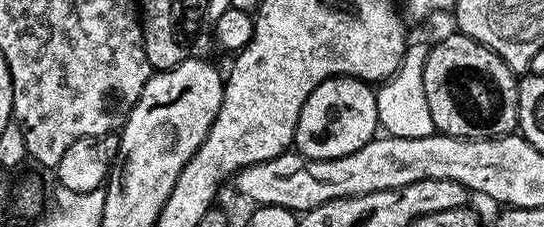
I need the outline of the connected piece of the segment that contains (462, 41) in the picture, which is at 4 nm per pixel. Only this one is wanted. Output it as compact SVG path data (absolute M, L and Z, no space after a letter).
M452 31L434 46L428 48L425 59L425 103L429 103L429 115L440 133L451 137L505 137L516 132L519 123L519 81L517 74L489 47L477 43L464 33Z

